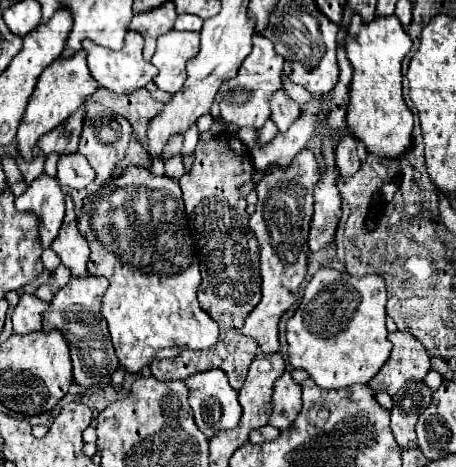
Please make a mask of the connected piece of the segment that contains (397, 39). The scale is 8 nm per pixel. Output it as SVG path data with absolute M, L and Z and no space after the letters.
M394 14L388 18L376 18L370 24L358 24L358 18L354 16L354 40L346 44L346 52L354 68L354 78L350 84L350 112L346 114L346 120L350 134L358 138L368 152L382 158L404 156L404 152L410 148L412 112L402 98L402 70L400 70L402 60L410 52L410 48L412 48L412 40Z

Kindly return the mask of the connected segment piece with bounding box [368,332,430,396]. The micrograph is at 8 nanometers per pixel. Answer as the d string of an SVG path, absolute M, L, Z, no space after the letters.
M394 332L388 340L394 344L392 354L368 386L374 394L388 392L394 396L398 390L406 388L408 382L424 380L430 370L430 356L414 336L408 336L408 332Z

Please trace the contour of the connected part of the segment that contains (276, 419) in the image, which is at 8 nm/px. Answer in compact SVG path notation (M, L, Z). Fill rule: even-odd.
M284 372L274 382L274 394L272 394L272 414L270 414L270 426L284 430L288 428L294 418L300 412L302 400L300 400L300 384L296 384L290 376L290 372Z

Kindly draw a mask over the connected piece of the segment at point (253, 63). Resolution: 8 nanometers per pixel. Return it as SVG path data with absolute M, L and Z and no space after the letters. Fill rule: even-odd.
M264 36L252 38L252 52L242 62L238 76L234 80L226 80L216 96L216 102L220 104L222 118L226 124L236 124L238 128L256 128L256 130L264 126L264 122L270 118L272 94L282 88L282 64L284 58L276 54L268 38Z

